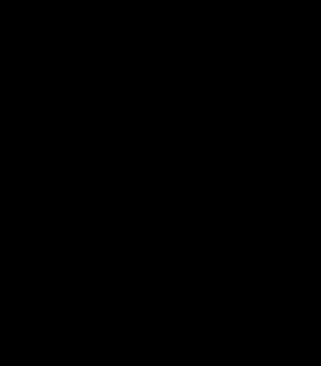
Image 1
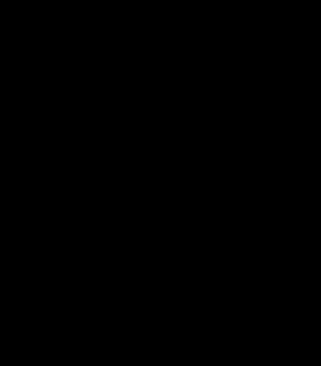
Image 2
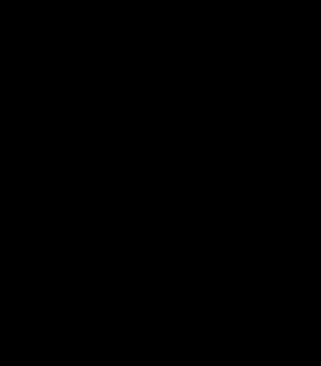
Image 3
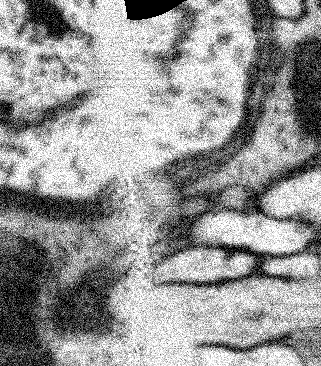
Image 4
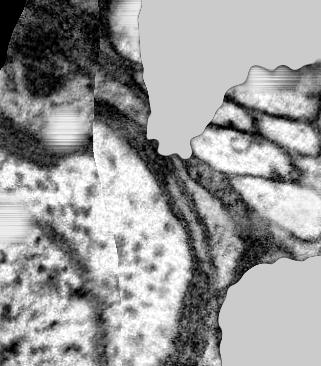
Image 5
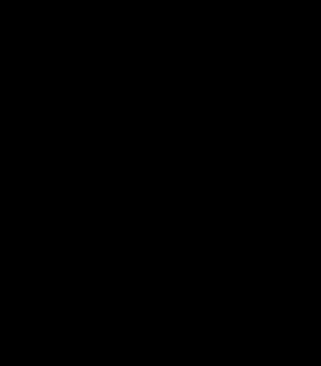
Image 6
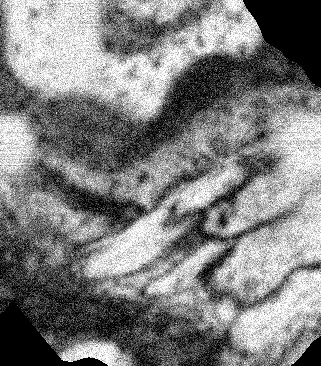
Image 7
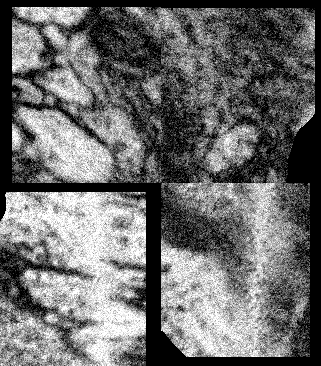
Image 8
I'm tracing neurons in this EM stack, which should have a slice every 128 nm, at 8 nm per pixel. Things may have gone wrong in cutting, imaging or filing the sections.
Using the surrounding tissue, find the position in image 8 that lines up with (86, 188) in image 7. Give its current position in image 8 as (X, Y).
(172, 43)

